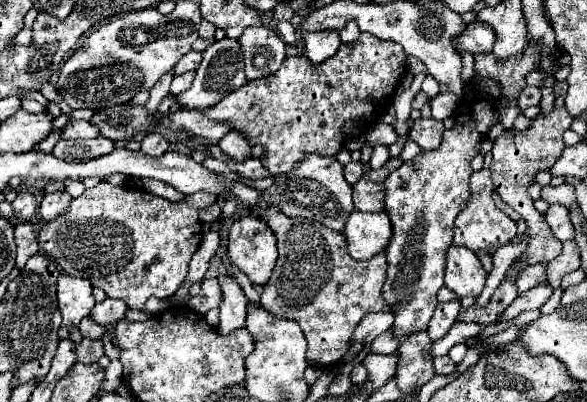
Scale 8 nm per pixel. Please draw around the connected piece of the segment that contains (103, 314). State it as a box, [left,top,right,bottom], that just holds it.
[89,299,127,327]

